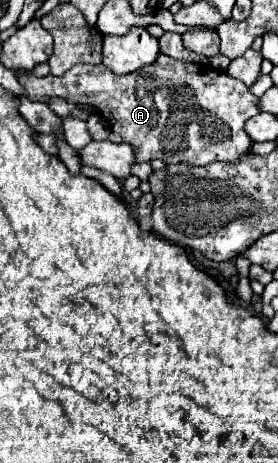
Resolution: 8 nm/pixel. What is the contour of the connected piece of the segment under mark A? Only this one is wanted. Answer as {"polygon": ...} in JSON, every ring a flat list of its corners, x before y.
{"polygon":[[164,53,158,55,156,63,142,67,128,75,116,75,108,67,100,65,74,65,68,73,62,77,36,77,32,71,20,73,18,81,24,87,24,93,30,101,42,101,48,99,64,99,68,103,76,105,92,105,102,107,100,115,110,123,110,129,128,141,132,149,136,149,136,161,150,161,150,159,162,159,166,165,172,163,192,163,192,165,210,165,212,161,240,161,240,157,248,155,252,149,252,139,244,131,244,123,248,117,258,115,258,97,250,93,250,89,232,77,228,77,224,71,210,69,206,65,196,63,184,63,176,61]]}

